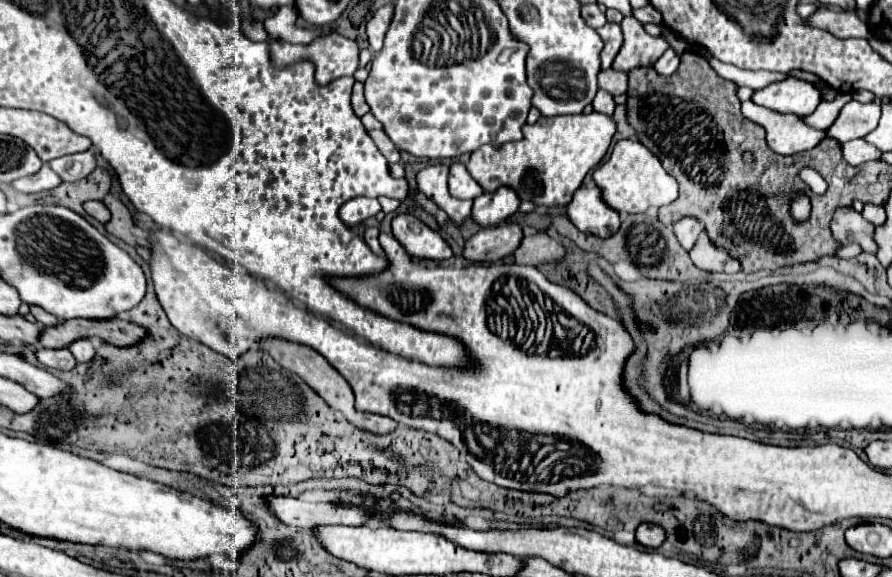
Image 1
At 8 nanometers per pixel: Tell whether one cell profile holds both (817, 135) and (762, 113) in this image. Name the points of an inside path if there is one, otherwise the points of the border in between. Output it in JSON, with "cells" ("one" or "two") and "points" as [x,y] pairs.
{"cells":"one","points":[[787,136]]}

